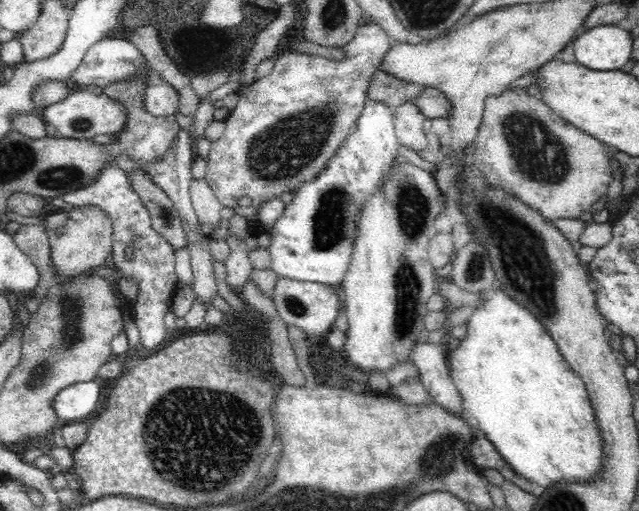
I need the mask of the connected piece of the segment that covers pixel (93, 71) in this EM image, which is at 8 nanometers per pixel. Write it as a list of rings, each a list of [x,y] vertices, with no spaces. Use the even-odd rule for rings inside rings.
[[[111,37],[94,43],[85,54],[80,66],[70,77],[75,84],[83,86],[95,85],[104,89],[117,82],[134,82],[137,80],[141,86],[149,87],[151,84],[161,84],[161,77],[152,71],[146,59],[137,47],[122,37]]]

